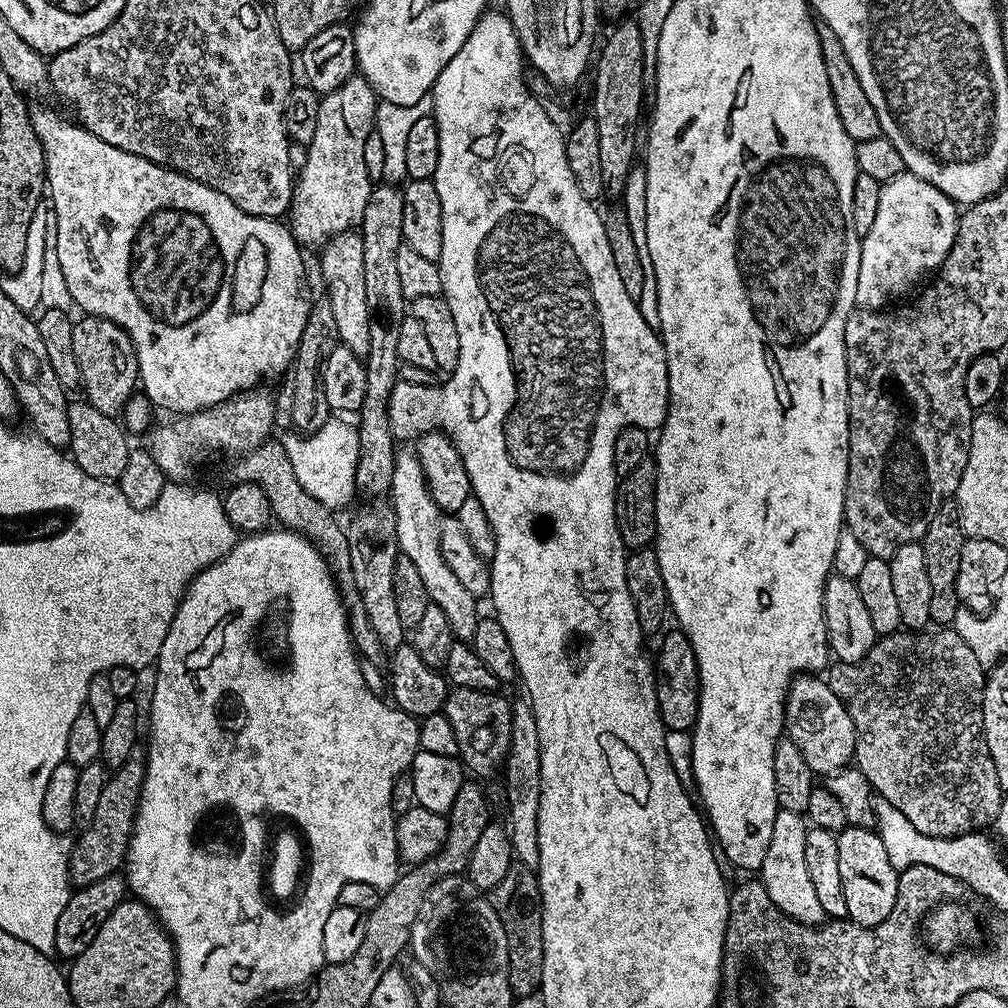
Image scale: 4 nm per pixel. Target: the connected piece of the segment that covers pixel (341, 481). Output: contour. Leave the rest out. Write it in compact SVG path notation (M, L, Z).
M330 418L314 433L291 434L292 436L283 437L282 440L301 488L331 510L346 507L351 502L352 495L357 495L358 492L356 467L360 433L344 420L347 419Z

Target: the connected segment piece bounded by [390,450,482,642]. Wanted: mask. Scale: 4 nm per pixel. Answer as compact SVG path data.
M397 451L390 500L396 509L396 542L399 551L406 558L410 558L410 562L414 562L415 568L418 569L418 575L420 575L422 583L426 586L426 594L429 601L442 606L443 613L446 614L447 620L450 621L450 630L453 637L460 642L471 641L474 634L474 626L478 626L482 612L481 609L476 609L476 604L478 604L477 597L472 596L470 590L466 590L466 586L462 586L462 582L458 582L458 574L454 574L454 570L450 570L450 566L446 566L446 558L442 558L442 550L438 542L442 513L440 507L434 502L434 498L430 498L430 490L426 486L426 478L422 474L422 466L416 457L415 451Z

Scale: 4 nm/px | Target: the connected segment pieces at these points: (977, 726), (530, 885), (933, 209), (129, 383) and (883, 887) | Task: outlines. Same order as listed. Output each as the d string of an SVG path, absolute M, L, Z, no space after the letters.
M944 626L939 630L901 630L890 634L889 636L882 636L877 639L874 647L872 647L866 654L866 658L862 658L858 662L853 664L842 664L839 662L833 663L831 667L827 669L826 681L827 684L844 703L846 710L849 711L850 718L853 719L854 726L856 727L856 753L854 757L855 767L859 768L865 778L868 779L870 789L877 797L885 799L886 802L890 802L896 810L902 812L903 817L911 823L914 829L921 831L922 834L932 836L960 836L964 833L975 833L977 830L987 829L989 826L995 825L996 815L1000 809L1000 797L1002 795L1002 789L998 782L998 774L994 770L994 758L990 758L990 750L986 746L986 738L984 737L984 723L982 722L982 706L984 705L984 682L986 679L985 665L978 662L978 658L974 658L974 650L970 650L970 646L966 646L966 642L962 642L962 638L951 627Z
M514 862L498 886L487 893L502 930L506 930L508 943L508 981L513 997L530 996L540 991L542 982L542 898L537 873L522 863Z
M907 170L892 180L883 181L874 226L870 226L860 242L857 305L883 309L895 301L892 300L895 296L902 295L907 288L914 287L916 283L919 285L925 277L935 273L952 249L957 223L957 205L942 194L942 190L930 186L930 182Z
M81 315L73 323L74 358L78 358L83 399L102 410L102 414L116 418L124 411L124 405L137 391L140 371L134 342L122 326L101 316Z
M849 826L836 837L842 894L846 894L847 919L864 928L878 926L894 910L898 898L898 871L891 865L882 838L868 826Z

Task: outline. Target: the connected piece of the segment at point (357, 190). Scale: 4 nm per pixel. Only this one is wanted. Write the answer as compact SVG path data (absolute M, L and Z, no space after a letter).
M359 74L321 99L318 130L307 145L306 166L294 180L290 231L297 244L323 246L359 225L374 187L366 170L366 138L374 131L377 105L371 82Z

